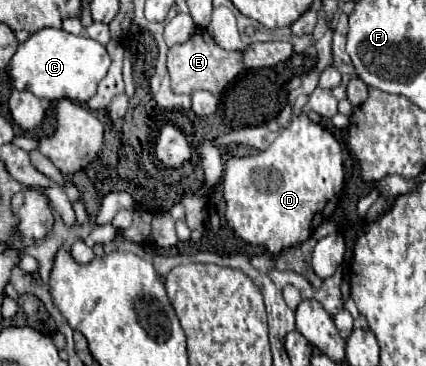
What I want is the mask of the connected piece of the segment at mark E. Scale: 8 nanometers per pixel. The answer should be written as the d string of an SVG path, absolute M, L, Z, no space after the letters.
M195 28L195 34L177 46L171 46L167 52L167 72L171 76L173 94L193 94L197 90L207 90L215 96L245 68L243 52L223 50L205 28Z

